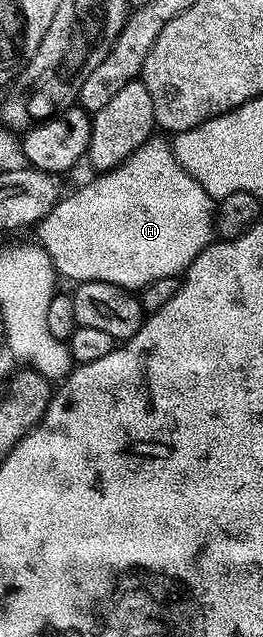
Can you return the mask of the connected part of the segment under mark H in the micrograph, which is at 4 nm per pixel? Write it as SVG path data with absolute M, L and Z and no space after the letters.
M151 138L145 144L141 144L120 166L111 168L109 172L95 175L93 178L95 180L88 181L83 188L76 189L71 196L63 195L58 203L55 204L54 209L37 225L37 243L41 244L44 251L50 256L50 260L54 263L55 273L59 277L67 276L68 279L74 280L73 282L84 280L108 282L121 288L140 290L145 284L151 284L156 278L168 278L169 276L181 277L186 269L189 268L190 263L215 239L215 201L206 193L204 186L200 186L200 182L196 182L196 178L192 178L192 174L188 174L182 169L180 162L174 156L173 147L167 141L165 144L162 140Z

